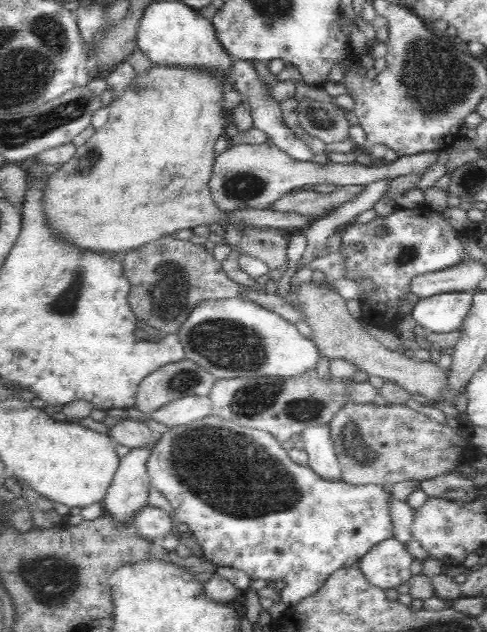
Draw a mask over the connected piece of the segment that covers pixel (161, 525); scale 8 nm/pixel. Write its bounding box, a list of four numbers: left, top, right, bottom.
[135,507,174,541]

